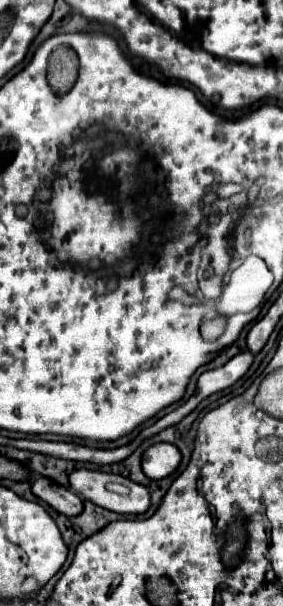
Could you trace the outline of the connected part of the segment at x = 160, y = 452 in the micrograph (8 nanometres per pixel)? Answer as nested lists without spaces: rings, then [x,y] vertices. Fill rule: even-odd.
[[[159,442],[149,446],[141,458],[143,472],[151,480],[161,480],[169,476],[179,466],[179,462],[181,462],[181,452],[177,450],[177,446],[169,442]]]

